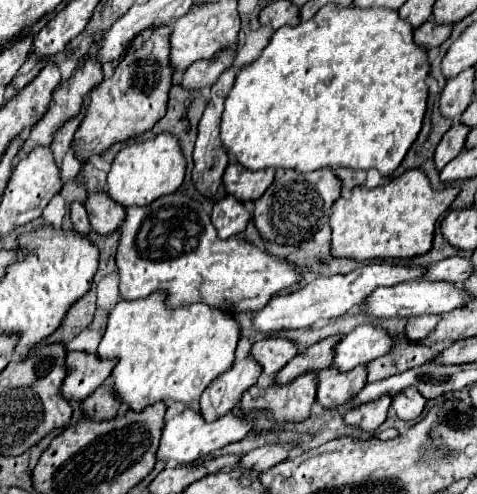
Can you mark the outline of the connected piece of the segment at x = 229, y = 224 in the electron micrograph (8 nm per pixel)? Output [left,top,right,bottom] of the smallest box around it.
[211,196,251,240]

